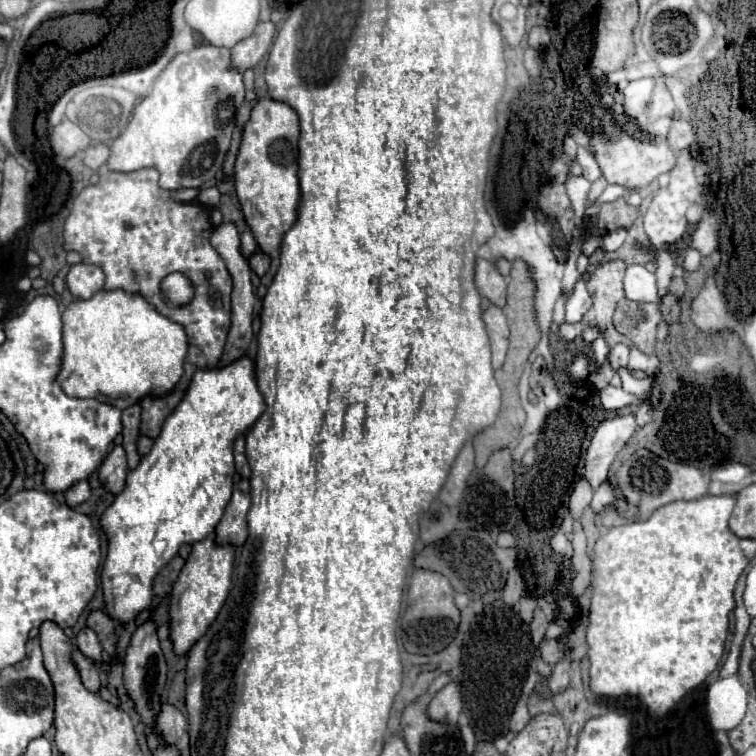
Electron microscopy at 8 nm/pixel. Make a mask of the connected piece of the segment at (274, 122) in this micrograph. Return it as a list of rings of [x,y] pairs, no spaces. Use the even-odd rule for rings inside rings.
[[[269,97],[259,99],[245,125],[243,141],[235,161],[235,191],[241,201],[243,215],[259,247],[271,258],[270,268],[261,278],[261,283],[266,287],[272,283],[280,265],[280,245],[283,235],[293,227],[297,219],[297,203],[301,197],[297,181],[297,139],[299,139],[297,113],[287,103]]]

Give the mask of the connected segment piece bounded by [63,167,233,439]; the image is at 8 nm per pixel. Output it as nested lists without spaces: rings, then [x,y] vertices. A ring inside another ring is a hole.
[[[149,167],[149,169],[139,169],[139,171],[131,171],[131,173],[121,173],[121,171],[101,171],[99,175],[99,183],[97,185],[89,185],[85,187],[73,205],[73,211],[69,213],[65,227],[63,227],[63,239],[65,239],[65,249],[67,251],[77,251],[83,257],[83,263],[93,263],[97,267],[103,269],[105,273],[105,289],[125,289],[127,293],[141,293],[151,305],[155,305],[155,309],[163,315],[167,315],[171,321],[177,321],[185,327],[187,337],[189,337],[189,355],[185,361],[185,373],[181,377],[181,381],[177,383],[177,387],[163,399],[151,399],[145,397],[141,403],[141,435],[155,439],[161,431],[163,421],[171,415],[171,411],[175,411],[175,407],[181,403],[181,399],[185,397],[187,385],[193,377],[193,373],[199,367],[215,367],[215,363],[219,363],[221,355],[223,355],[223,347],[225,347],[225,339],[227,339],[227,331],[231,325],[231,289],[233,289],[233,281],[231,275],[223,263],[223,259],[219,257],[219,253],[213,249],[213,245],[209,243],[209,237],[213,233],[211,227],[211,215],[209,209],[199,205],[199,203],[185,203],[185,201],[177,201],[175,191],[163,191],[159,187],[159,173]],[[169,273],[183,273],[193,289],[195,289],[195,297],[191,299],[191,303],[175,307],[171,305],[161,291],[161,281],[169,275]]]

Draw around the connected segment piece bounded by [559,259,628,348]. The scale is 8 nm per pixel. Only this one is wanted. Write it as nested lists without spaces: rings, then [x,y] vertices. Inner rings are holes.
[[[619,259],[597,265],[597,269],[593,271],[587,283],[587,289],[593,297],[593,307],[583,317],[581,323],[577,325],[565,323],[559,327],[559,335],[565,343],[571,343],[577,335],[581,335],[581,331],[587,325],[597,325],[603,329],[603,337],[607,339],[610,348],[618,343],[628,344],[628,339],[622,338],[623,335],[617,333],[613,325],[613,311],[617,303],[625,297],[625,291],[623,291],[623,271],[625,269],[627,265]]]

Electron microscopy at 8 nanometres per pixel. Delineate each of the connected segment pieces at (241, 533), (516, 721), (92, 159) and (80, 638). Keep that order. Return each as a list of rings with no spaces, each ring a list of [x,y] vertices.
[[[241,479],[241,481],[237,481],[237,485],[233,489],[233,497],[225,509],[223,519],[215,527],[219,543],[231,543],[231,545],[243,545],[245,543],[249,507],[251,507],[249,481]]]
[[[519,699],[513,715],[511,715],[511,723],[509,723],[509,729],[513,733],[519,733],[527,723],[531,721],[531,715],[527,713],[527,705],[525,705],[525,699]]]
[[[107,145],[89,147],[89,149],[85,151],[83,159],[85,159],[85,165],[87,165],[87,167],[91,167],[91,169],[97,171],[101,165],[107,163],[107,159],[109,159],[109,147],[107,147]]]
[[[85,627],[79,631],[79,635],[75,637],[75,643],[77,643],[77,649],[87,657],[87,659],[93,659],[93,661],[101,661],[103,659],[103,647],[95,635],[93,629]]]

